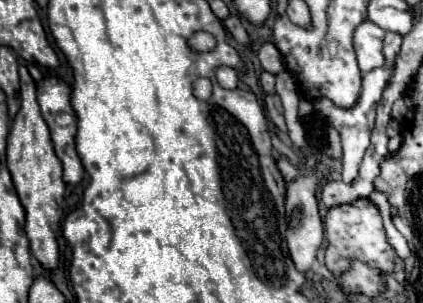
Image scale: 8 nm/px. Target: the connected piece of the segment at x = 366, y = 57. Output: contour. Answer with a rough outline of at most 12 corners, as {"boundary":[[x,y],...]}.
{"boundary":[[371,21],[355,29],[361,73],[383,65],[385,31]]}

